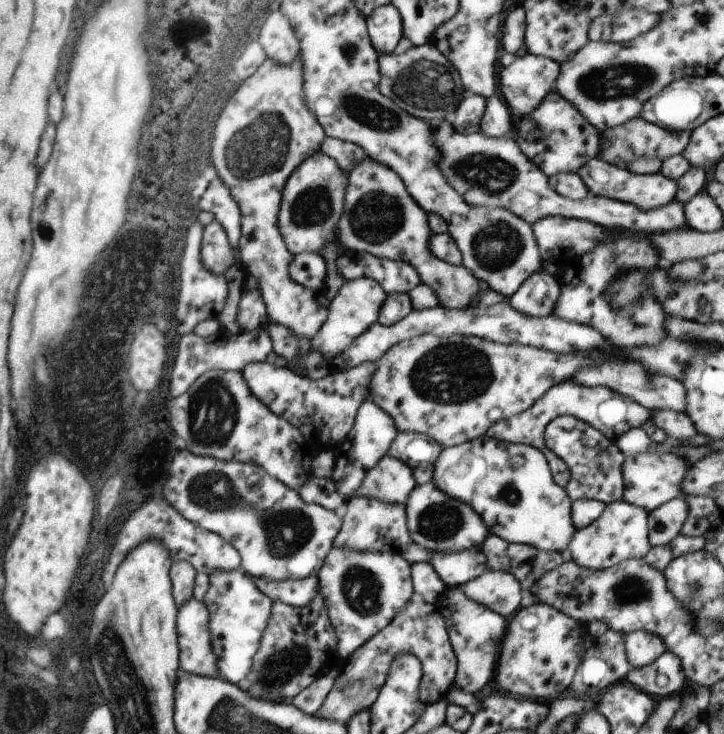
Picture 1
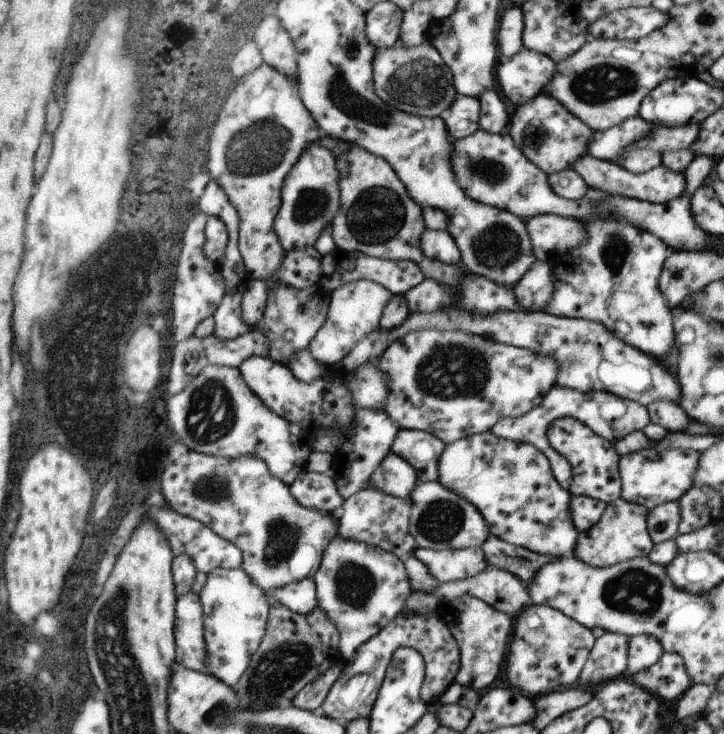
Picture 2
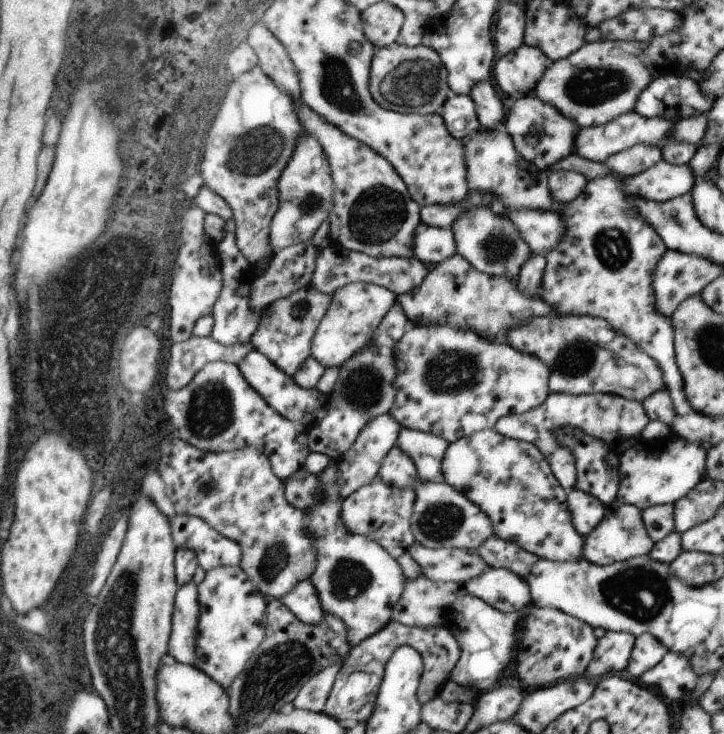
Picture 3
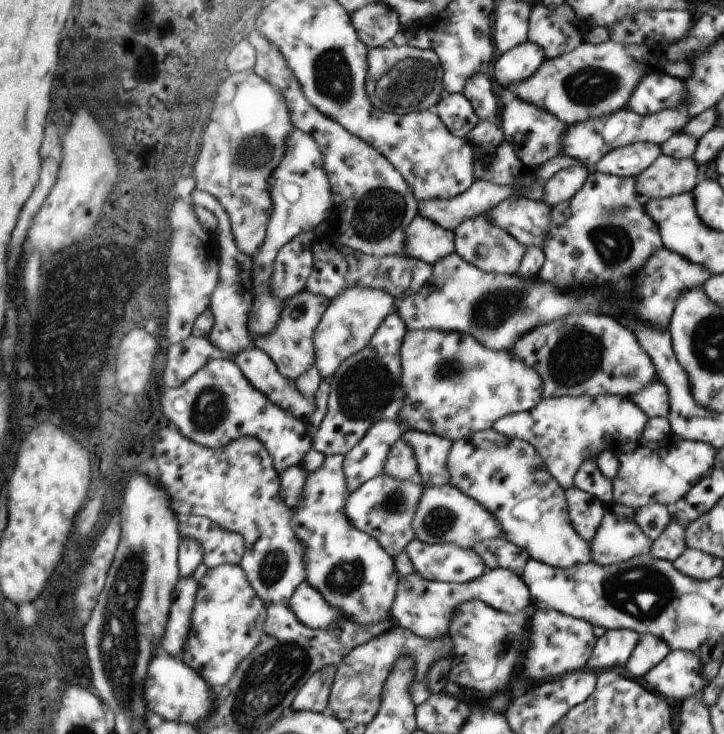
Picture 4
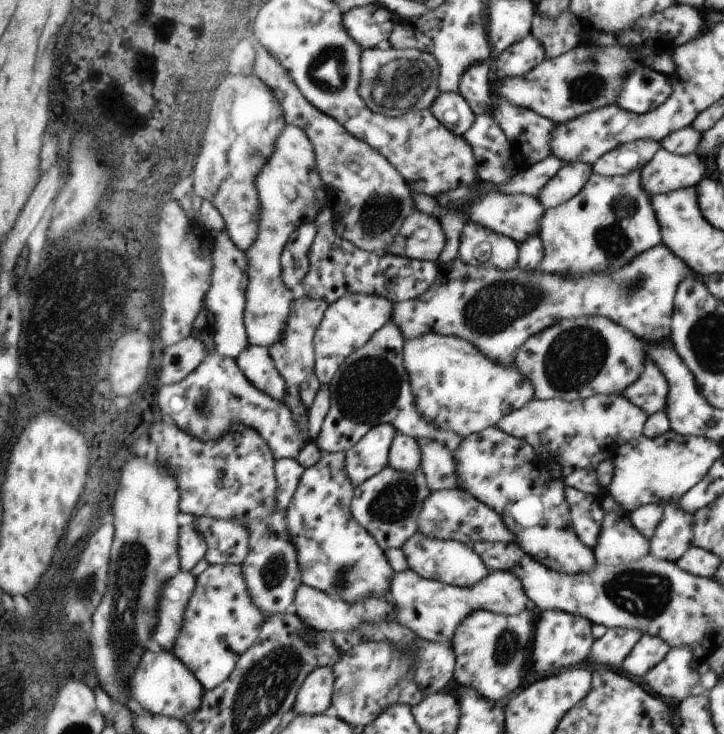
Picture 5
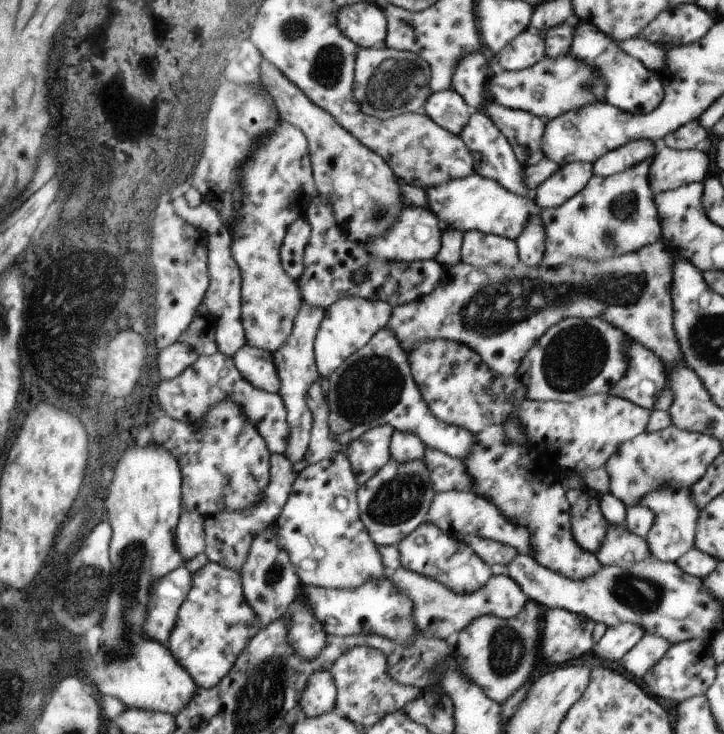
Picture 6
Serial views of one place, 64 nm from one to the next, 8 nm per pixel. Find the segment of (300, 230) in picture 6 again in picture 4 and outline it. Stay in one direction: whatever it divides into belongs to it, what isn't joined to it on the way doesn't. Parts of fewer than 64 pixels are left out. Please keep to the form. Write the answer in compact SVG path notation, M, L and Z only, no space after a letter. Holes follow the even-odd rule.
M301 232L293 238L275 260L275 276L273 288L281 296L281 300L293 298L299 290L305 290L305 282L313 268L313 252L311 244L315 242L315 232Z

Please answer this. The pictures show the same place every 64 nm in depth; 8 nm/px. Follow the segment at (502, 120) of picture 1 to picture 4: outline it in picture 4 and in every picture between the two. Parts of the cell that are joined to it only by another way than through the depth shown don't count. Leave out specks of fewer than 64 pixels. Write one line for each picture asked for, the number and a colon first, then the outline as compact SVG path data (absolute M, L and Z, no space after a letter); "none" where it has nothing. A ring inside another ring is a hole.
2: M487 88L485 92L481 92L481 96L475 96L475 98L479 102L479 130L491 132L491 134L507 132L509 118L499 96L491 88Z
3: M481 80L479 84L473 84L473 90L469 92L469 100L473 102L473 110L479 126L493 128L493 130L501 128L503 108L489 80Z
4: M479 72L477 76L471 76L465 82L465 90L461 92L473 106L473 112L479 116L479 120L499 120L499 102L495 100L491 92L491 82L485 76L485 72Z

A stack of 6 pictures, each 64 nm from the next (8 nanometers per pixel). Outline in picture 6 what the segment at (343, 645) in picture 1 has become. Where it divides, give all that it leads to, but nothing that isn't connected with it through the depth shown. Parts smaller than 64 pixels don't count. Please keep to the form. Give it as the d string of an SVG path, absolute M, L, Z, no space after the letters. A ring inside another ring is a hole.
M337 452L331 458L305 466L305 470L297 474L281 514L275 518L271 526L267 526L271 530L271 538L277 542L277 548L289 554L289 560L297 568L297 576L303 586L325 588L325 590L349 590L365 584L371 578L383 576L385 566L379 554L379 546L375 546L361 520L359 498L357 498L359 486L361 484L357 482L349 458L345 456L345 452Z

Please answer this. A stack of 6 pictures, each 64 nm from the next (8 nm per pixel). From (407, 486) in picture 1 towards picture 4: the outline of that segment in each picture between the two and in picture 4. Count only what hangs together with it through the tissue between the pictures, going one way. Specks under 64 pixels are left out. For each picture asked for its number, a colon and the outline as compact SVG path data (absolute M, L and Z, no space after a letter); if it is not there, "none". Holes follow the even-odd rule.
2: M389 452L377 472L371 476L371 488L387 492L395 498L405 498L417 488L419 474L411 462L401 458L399 454Z
3: M395 444L391 448L391 452L385 456L377 478L395 488L405 488L405 486L417 488L419 486L417 466L415 466L413 458L405 450L399 448L399 444Z
4: M401 436L391 448L383 472L385 472L385 476L393 476L393 478L399 478L399 480L419 482L417 466L419 464L417 464L413 446L409 446L409 442Z

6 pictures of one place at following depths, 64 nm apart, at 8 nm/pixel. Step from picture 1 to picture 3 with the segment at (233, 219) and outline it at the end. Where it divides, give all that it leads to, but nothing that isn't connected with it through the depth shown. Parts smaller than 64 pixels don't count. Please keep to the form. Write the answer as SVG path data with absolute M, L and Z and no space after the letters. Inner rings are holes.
M199 188L199 192L191 200L203 212L215 214L215 216L219 216L225 222L225 232L223 232L223 238L219 240L219 246L217 246L223 286L221 286L221 292L219 292L215 304L211 306L213 330L211 330L209 338L213 338L215 342L219 342L221 346L237 346L237 344L245 344L247 346L249 340L251 340L251 336L253 336L253 332L261 324L261 314L253 312L251 306L249 306L249 294L251 294L249 290L251 290L251 286L253 286L253 282L257 278L255 268L249 264L249 260L237 248L237 242L235 242L235 222L233 222L233 216L231 216L231 208L227 208L225 200L219 198L215 192L205 190L205 188Z

